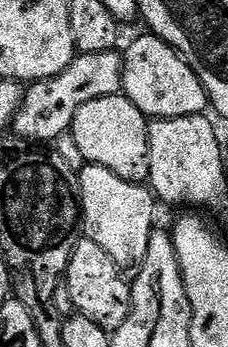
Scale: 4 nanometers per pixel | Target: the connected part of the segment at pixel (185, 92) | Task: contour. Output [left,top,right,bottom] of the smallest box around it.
[122,32,209,119]

